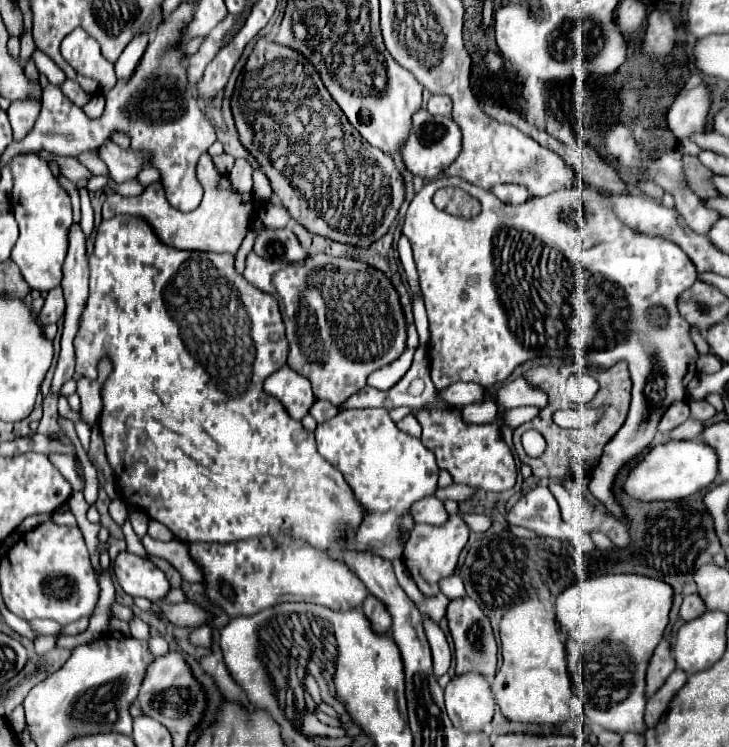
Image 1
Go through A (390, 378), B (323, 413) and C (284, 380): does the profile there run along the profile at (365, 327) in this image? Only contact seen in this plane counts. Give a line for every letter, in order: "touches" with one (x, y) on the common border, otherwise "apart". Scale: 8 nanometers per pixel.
A: touches (383, 365)
B: touches (329, 401)
C: touches (304, 377)

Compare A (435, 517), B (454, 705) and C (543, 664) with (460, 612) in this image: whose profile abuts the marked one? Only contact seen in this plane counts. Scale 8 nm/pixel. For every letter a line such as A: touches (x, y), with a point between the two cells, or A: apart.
A: apart
B: touches (475, 671)
C: touches (498, 642)

